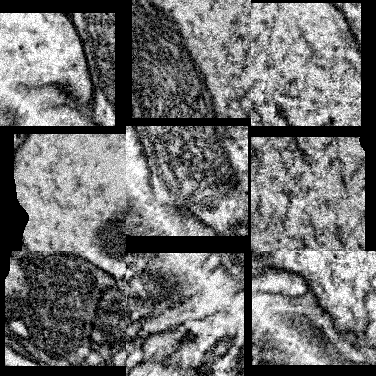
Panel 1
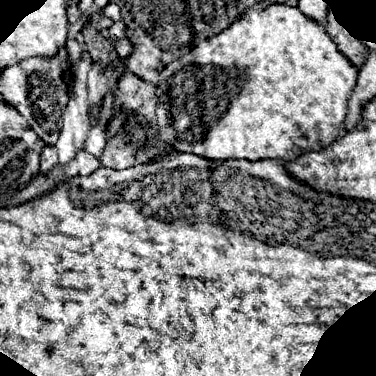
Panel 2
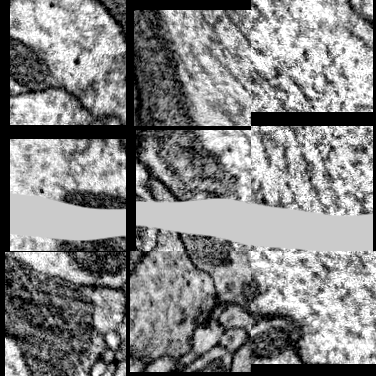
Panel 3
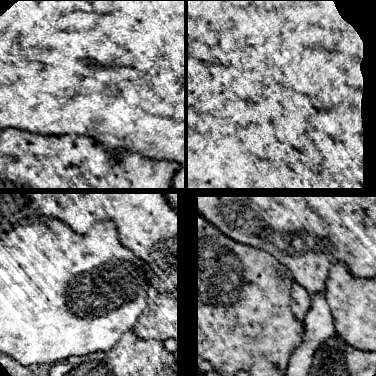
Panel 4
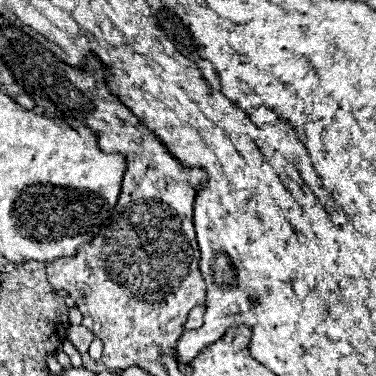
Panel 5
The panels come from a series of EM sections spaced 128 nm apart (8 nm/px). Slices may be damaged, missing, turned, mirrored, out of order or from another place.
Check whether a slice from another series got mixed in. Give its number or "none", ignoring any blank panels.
none

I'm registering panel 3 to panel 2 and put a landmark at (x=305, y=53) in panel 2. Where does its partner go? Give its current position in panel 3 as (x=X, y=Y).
(x=23, y=164)

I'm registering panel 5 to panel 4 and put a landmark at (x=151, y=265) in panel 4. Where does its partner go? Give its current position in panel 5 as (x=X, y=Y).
(x=131, y=219)

